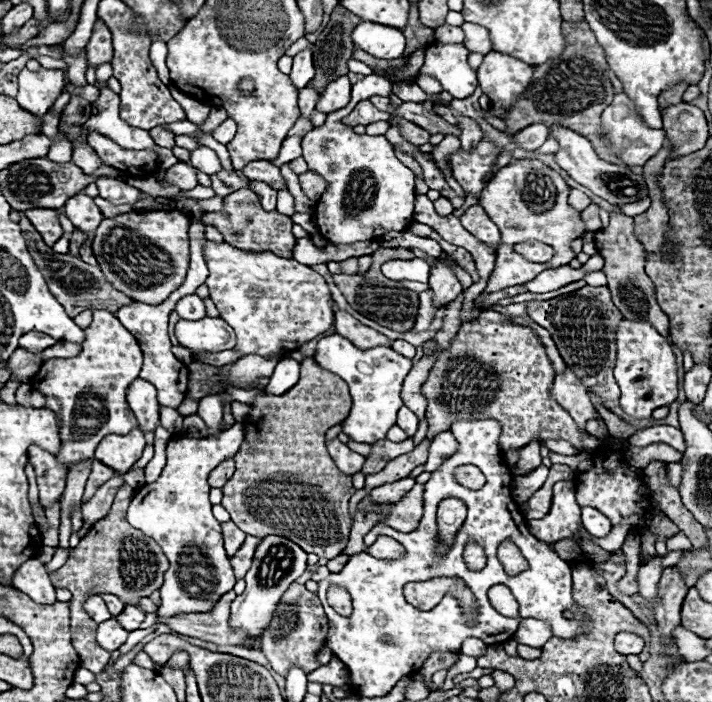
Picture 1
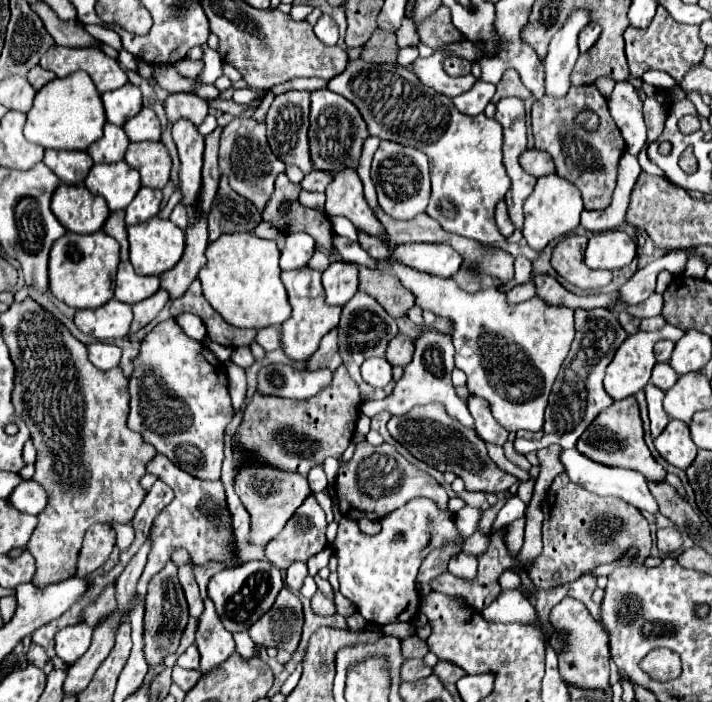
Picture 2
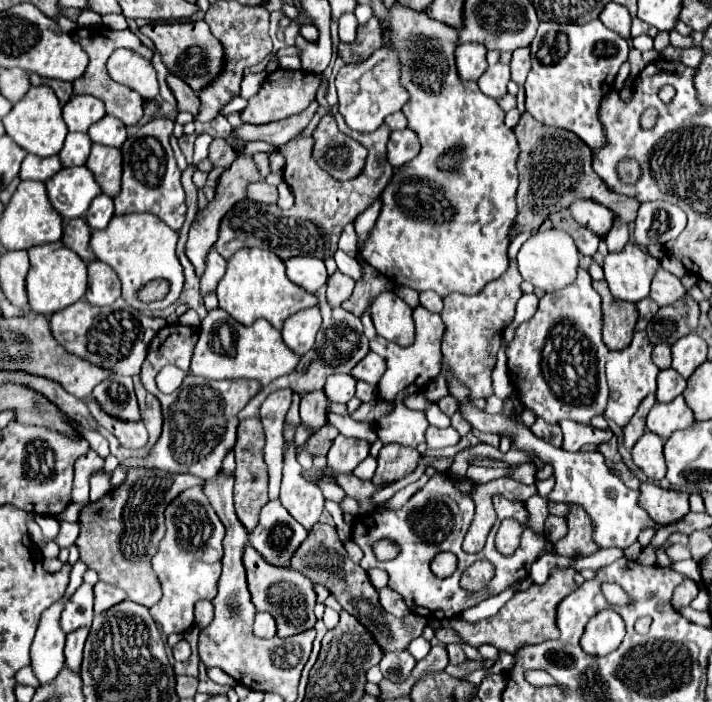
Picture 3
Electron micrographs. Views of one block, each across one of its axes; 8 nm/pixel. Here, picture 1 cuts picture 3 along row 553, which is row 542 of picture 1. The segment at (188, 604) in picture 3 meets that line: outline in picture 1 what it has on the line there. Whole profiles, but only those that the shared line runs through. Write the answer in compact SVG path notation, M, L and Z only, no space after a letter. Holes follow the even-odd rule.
M236 422L232 427L210 438L190 438L190 436L176 436L168 442L166 456L168 462L154 484L144 484L136 490L132 504L128 506L126 520L142 530L146 536L154 538L164 554L170 560L170 568L164 576L164 584L160 588L162 604L158 608L158 622L166 622L176 614L190 614L190 612L210 612L222 594L234 588L234 572L230 566L230 558L222 548L222 528L220 522L212 516L212 504L208 500L208 474L226 458L234 456L244 440L244 423Z

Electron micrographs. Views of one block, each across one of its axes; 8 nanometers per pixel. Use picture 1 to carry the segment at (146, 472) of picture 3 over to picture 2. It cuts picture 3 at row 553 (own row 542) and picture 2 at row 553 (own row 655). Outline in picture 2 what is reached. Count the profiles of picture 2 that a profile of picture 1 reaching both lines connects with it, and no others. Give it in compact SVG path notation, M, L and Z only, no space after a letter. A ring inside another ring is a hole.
M94 524L86 530L80 554L78 554L78 576L88 576L98 570L114 548L116 532L108 524Z

